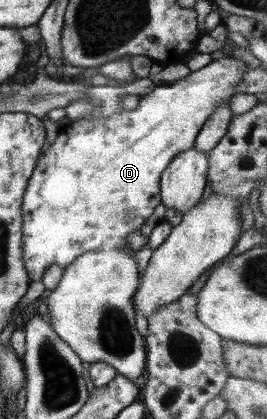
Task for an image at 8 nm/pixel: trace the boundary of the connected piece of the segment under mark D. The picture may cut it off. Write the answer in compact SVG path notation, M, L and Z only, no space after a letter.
M233 57L213 60L208 63L203 69L192 71L188 76L178 79L168 85L158 84L152 92L148 95L141 96L139 99L138 107L134 110L122 110L120 113L114 113L106 117L98 117L92 119L81 119L75 122L68 122L63 126L54 138L54 144L50 144L50 148L44 153L40 154L32 176L26 184L24 196L22 197L22 261L28 273L28 279L32 281L42 281L42 277L46 268L50 265L58 265L62 269L66 269L78 257L90 251L112 251L112 249L128 249L130 255L134 255L134 251L128 245L128 235L133 231L140 229L140 225L154 213L154 208L161 205L160 196L160 179L162 172L174 156L187 149L194 148L196 136L202 129L204 122L210 118L210 114L216 110L220 104L229 104L230 98L236 94L236 86L242 80L242 72L246 69L246 64L242 61L236 60Z

